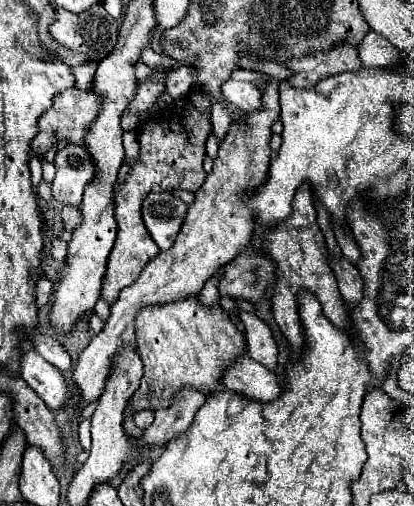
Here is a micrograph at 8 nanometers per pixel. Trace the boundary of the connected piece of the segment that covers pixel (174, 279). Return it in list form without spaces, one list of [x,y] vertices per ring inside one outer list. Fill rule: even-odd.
[[[268,76],[268,82],[262,88],[262,108],[248,112],[244,118],[236,120],[230,126],[228,134],[220,142],[212,174],[208,174],[204,184],[194,192],[194,202],[192,206],[188,206],[176,242],[168,252],[162,252],[160,256],[150,260],[140,272],[140,278],[120,292],[118,300],[112,304],[112,314],[106,320],[104,328],[80,354],[80,360],[74,368],[74,380],[82,390],[84,406],[102,394],[118,350],[124,346],[130,346],[134,352],[138,350],[136,316],[142,308],[162,306],[196,296],[208,278],[212,278],[224,264],[228,264],[238,252],[242,252],[250,244],[254,236],[254,218],[250,214],[250,208],[244,204],[244,196],[252,188],[260,186],[268,172],[268,162],[272,154],[268,146],[272,136],[270,126],[280,116],[278,84],[278,78]]]

